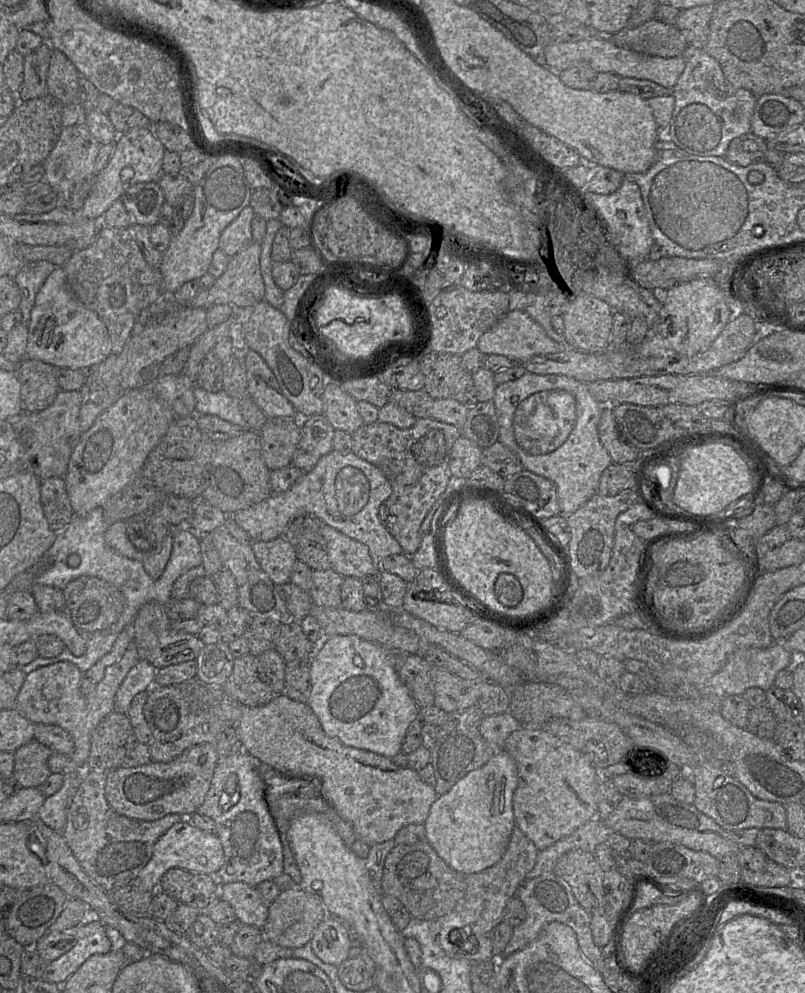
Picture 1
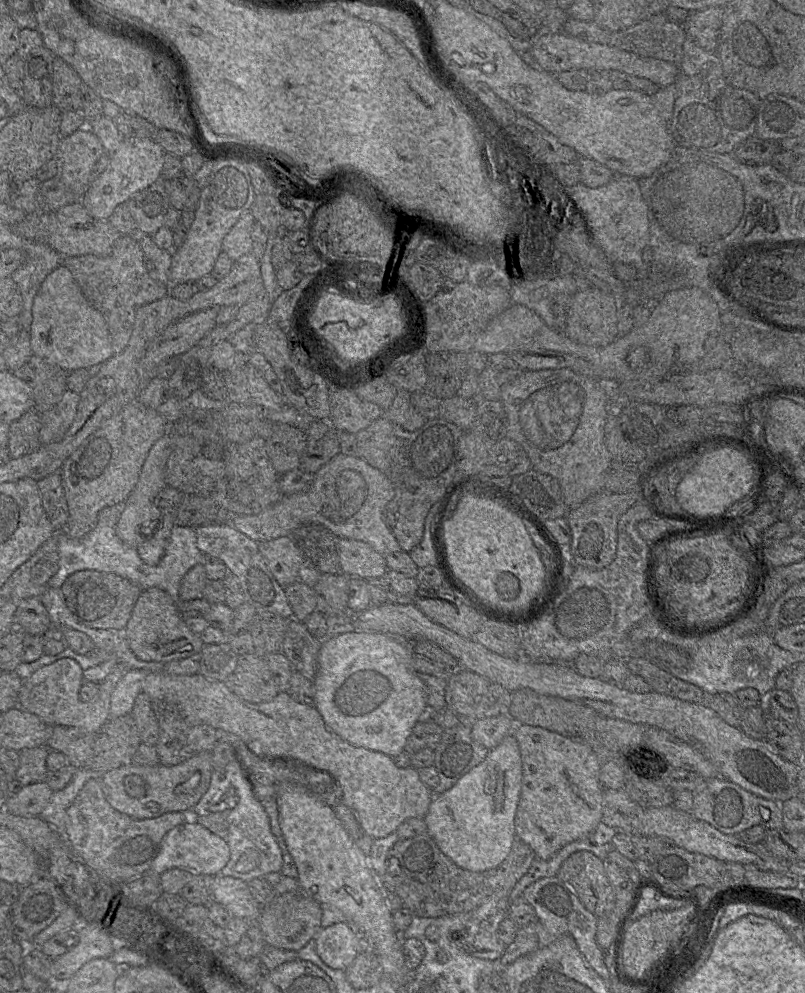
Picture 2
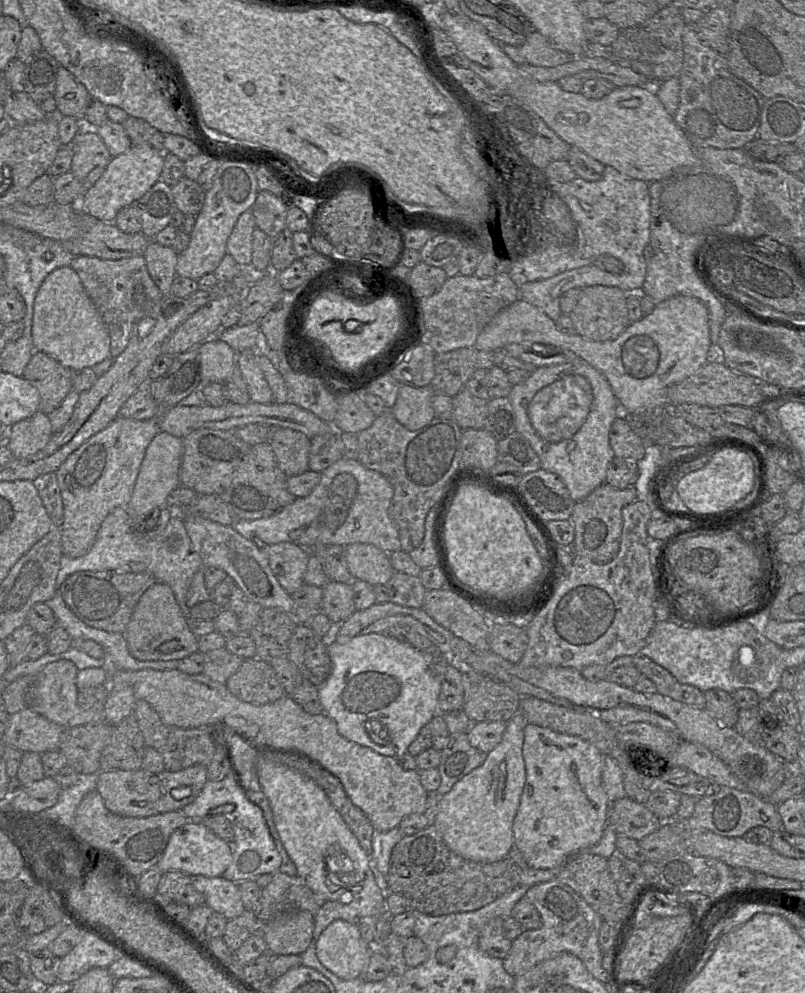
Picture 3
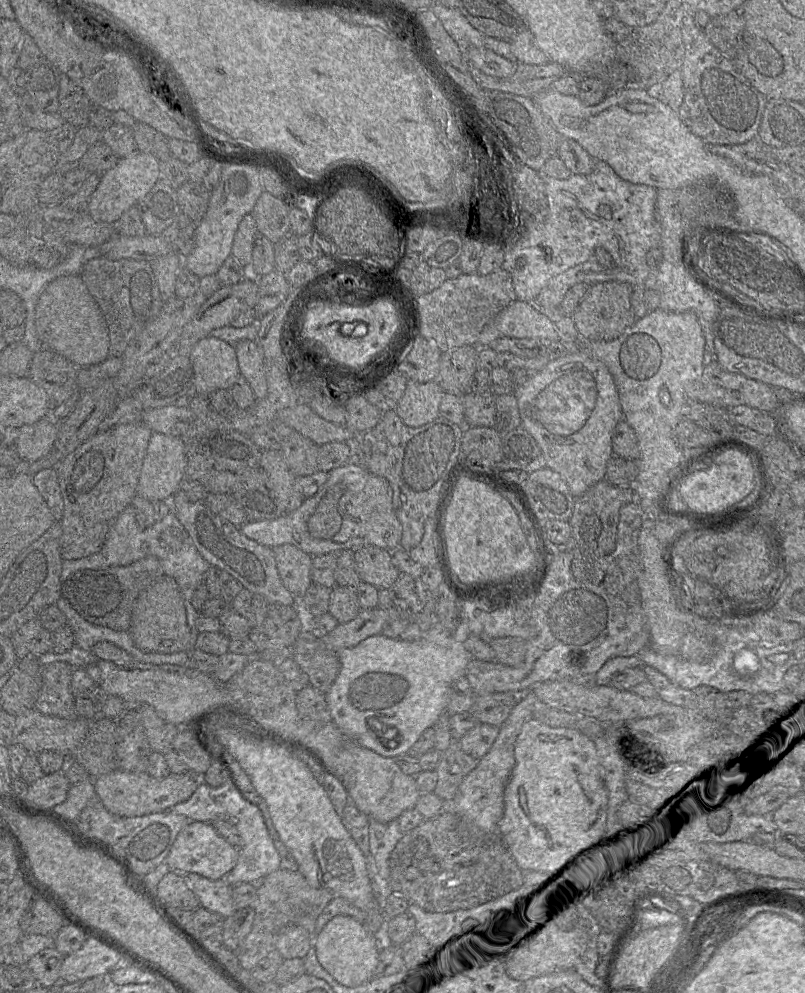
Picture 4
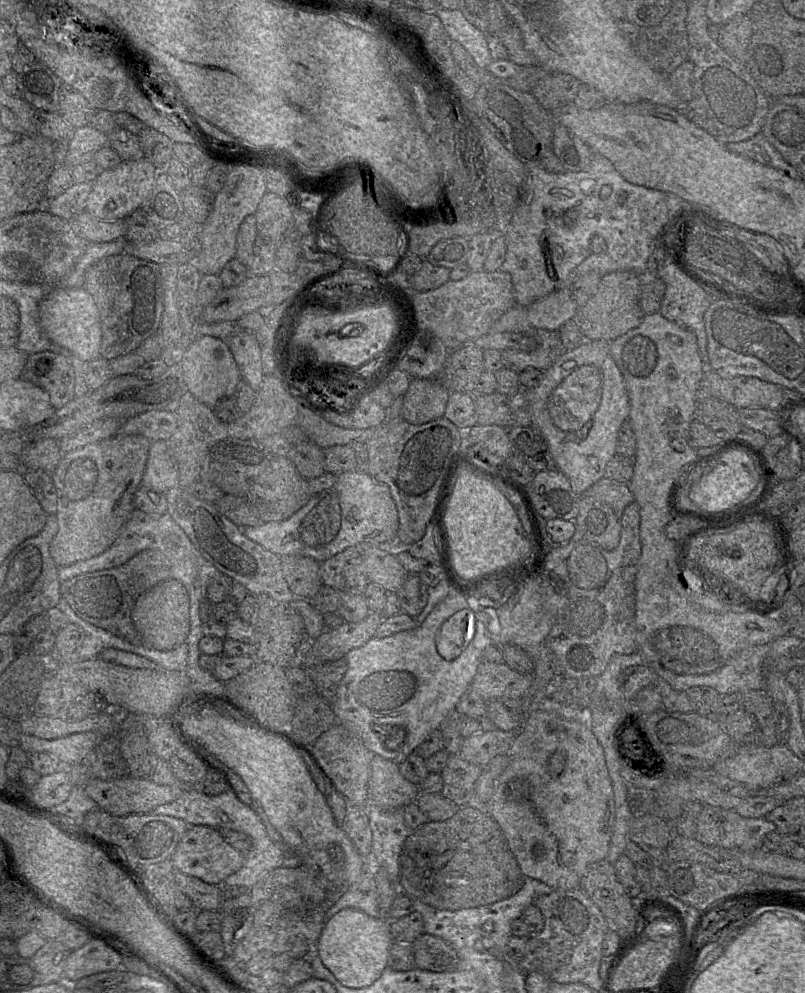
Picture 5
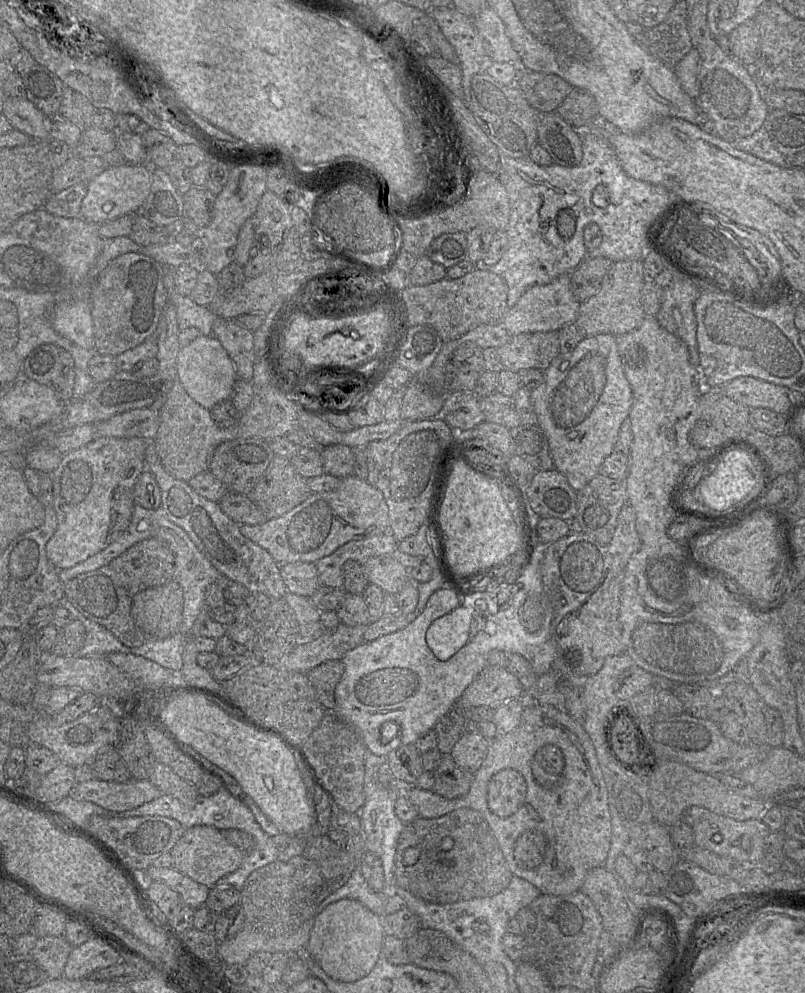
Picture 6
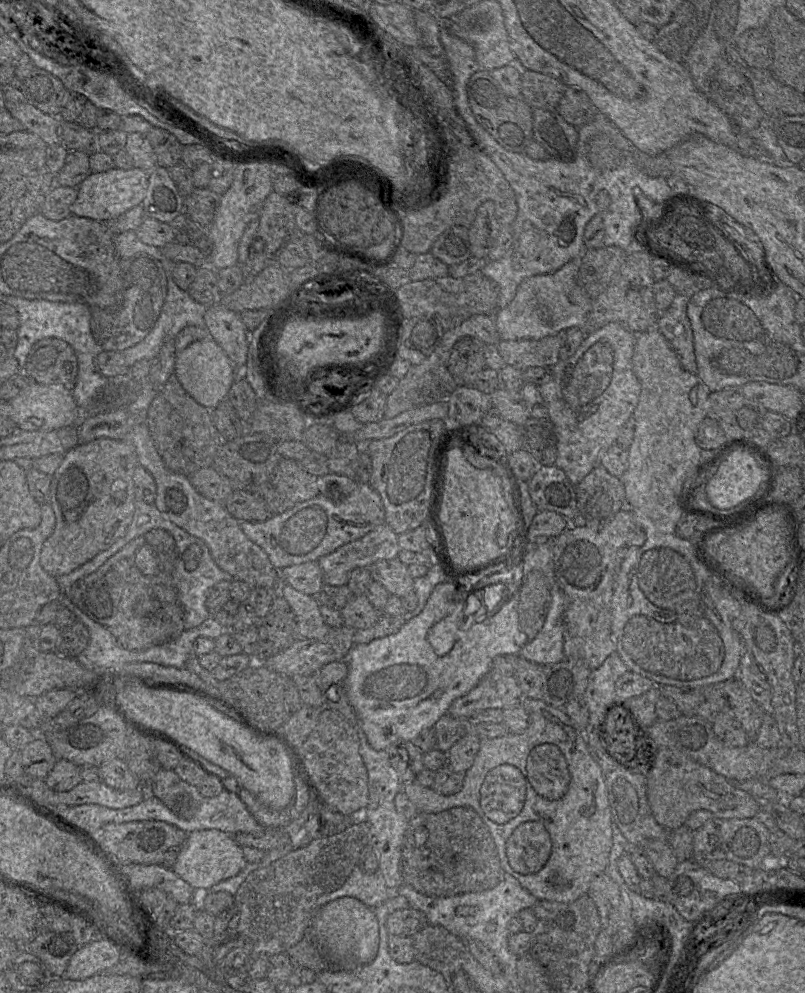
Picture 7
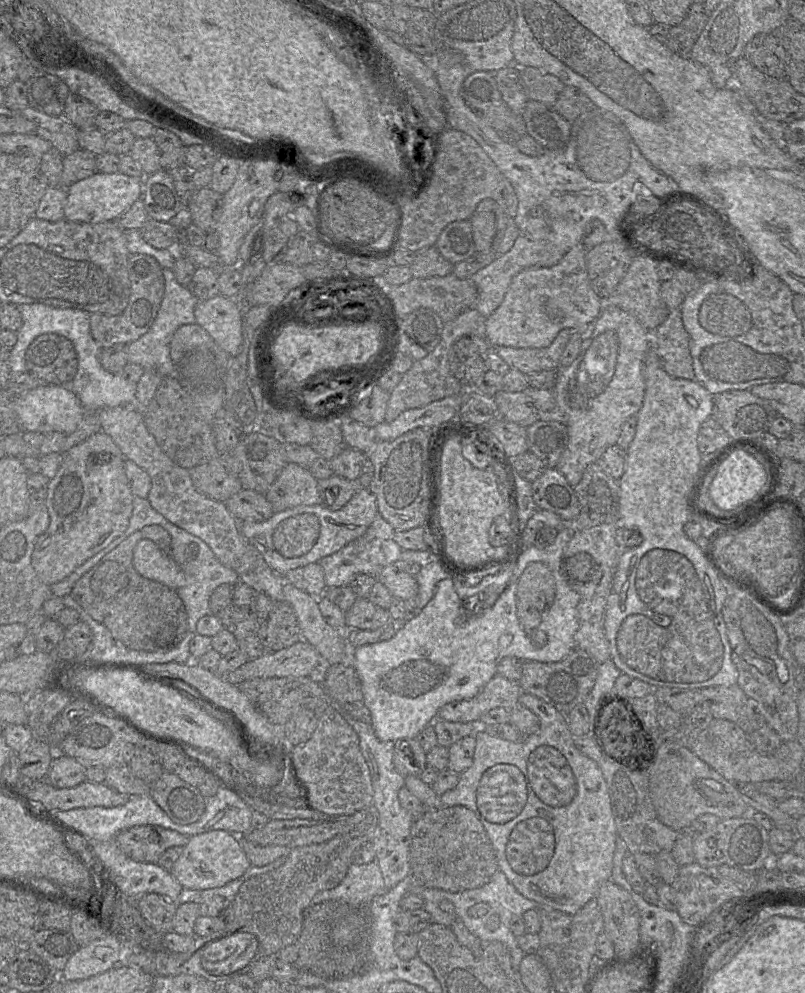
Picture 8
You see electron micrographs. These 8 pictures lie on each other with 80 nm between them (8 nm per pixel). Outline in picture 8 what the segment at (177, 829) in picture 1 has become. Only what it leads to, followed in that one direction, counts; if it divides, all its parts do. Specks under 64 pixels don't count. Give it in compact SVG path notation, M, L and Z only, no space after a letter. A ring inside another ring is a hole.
M213 830L189 837L170 872L183 888L206 890L224 886L241 877L250 866L240 837L225 830Z

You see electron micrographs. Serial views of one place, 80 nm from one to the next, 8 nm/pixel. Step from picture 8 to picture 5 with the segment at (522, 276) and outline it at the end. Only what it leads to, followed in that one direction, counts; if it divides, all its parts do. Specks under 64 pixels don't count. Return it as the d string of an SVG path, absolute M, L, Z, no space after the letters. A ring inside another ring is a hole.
M561 288L528 306L527 318L534 329L558 331L566 321L575 317L577 310L571 288Z

